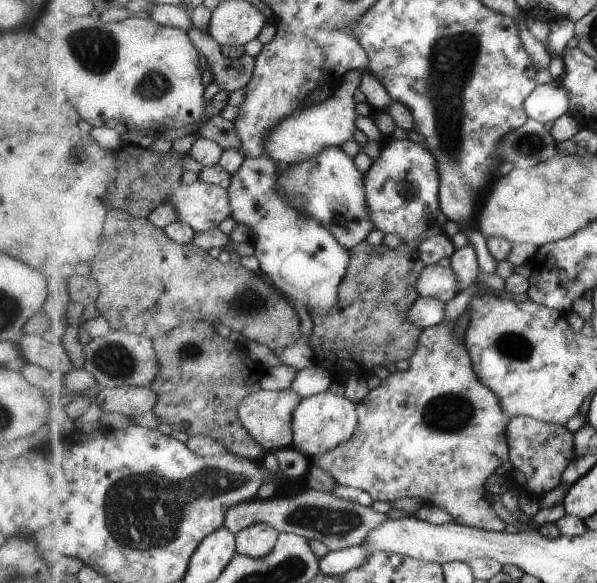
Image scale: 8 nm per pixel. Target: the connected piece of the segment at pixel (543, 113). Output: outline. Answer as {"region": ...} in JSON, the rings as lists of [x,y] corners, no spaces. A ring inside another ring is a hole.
{"region":[[[558,82],[539,84],[525,101],[529,117],[540,123],[555,122],[571,108],[571,95]]]}

